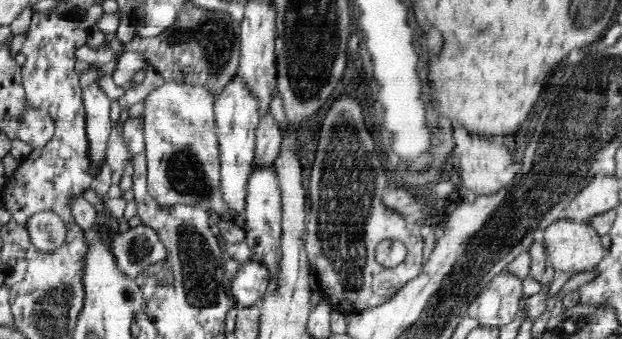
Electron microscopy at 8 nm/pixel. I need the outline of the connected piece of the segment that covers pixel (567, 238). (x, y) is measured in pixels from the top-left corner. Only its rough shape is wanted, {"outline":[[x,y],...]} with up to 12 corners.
{"outline":[[566,218],[544,230],[551,271],[593,270],[606,250],[588,222]]}

